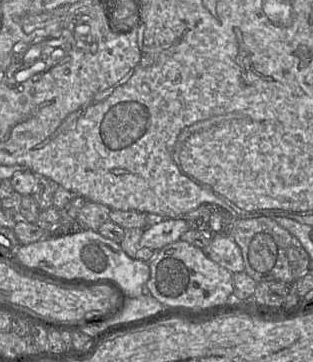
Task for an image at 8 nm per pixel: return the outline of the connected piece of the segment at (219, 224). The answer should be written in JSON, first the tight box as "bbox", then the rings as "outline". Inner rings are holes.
{"bbox":[183,204,234,236],"outline":[[[202,204],[183,215],[190,229],[202,231],[211,236],[229,236],[234,218],[227,210],[216,204]]]}

